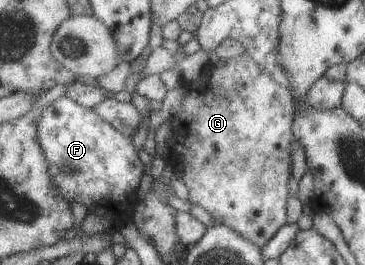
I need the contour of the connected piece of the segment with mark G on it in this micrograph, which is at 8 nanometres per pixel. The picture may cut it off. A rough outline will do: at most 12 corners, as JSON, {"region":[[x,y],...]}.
{"region":[[246,54],[179,80],[168,165],[258,249],[286,224],[291,91]]}

